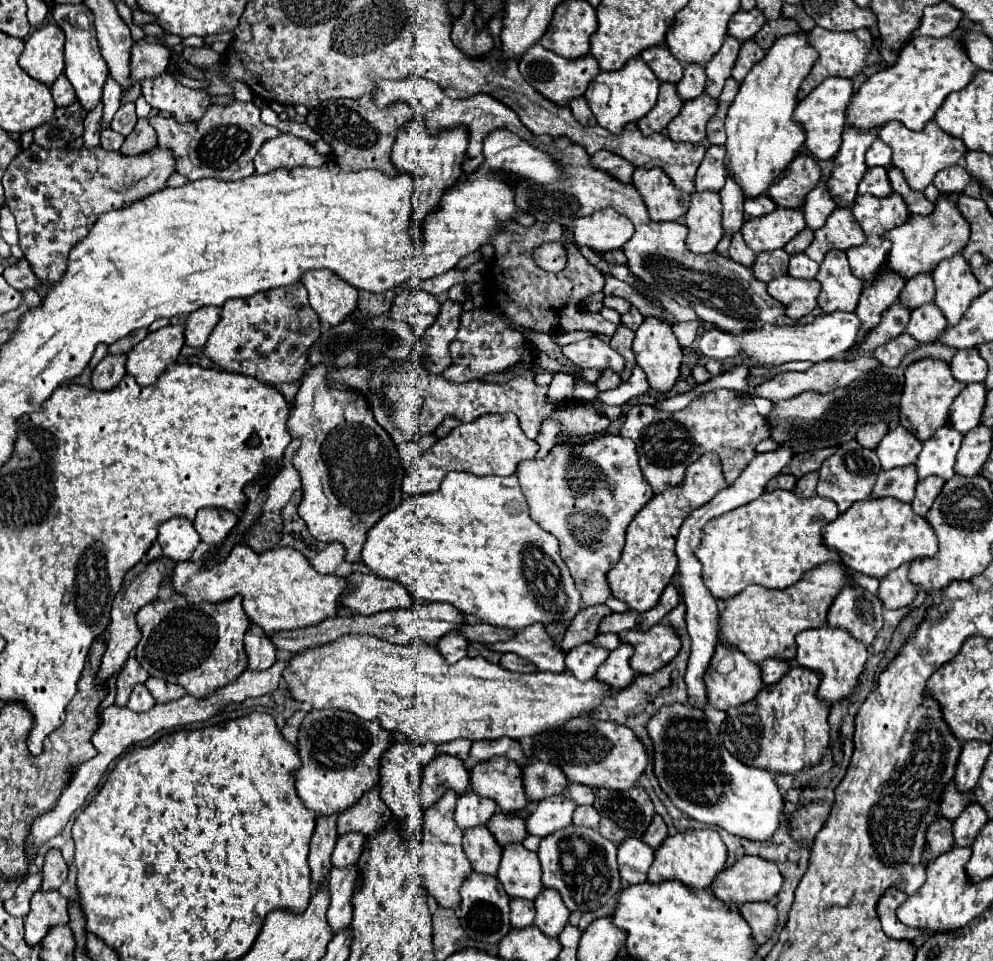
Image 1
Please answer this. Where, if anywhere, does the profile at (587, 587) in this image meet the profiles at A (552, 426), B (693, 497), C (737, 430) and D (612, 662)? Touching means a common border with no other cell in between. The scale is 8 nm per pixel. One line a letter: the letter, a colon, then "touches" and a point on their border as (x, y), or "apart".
A: touches (547, 453)
B: touches (623, 545)
C: touches (638, 462)
D: apart

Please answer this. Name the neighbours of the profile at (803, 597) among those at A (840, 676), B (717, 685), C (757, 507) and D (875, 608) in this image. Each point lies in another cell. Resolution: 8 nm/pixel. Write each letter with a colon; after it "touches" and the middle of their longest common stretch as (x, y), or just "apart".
A: touches (803, 631)
B: touches (748, 658)
C: touches (783, 587)
D: touches (834, 600)

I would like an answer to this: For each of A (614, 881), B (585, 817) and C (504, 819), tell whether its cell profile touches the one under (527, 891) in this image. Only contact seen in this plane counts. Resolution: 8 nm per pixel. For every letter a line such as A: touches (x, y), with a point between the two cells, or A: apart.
A: touches (541, 869)
B: apart
C: touches (511, 843)

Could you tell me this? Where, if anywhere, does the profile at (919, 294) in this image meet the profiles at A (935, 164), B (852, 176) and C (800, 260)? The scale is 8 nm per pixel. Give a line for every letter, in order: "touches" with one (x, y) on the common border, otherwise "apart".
A: apart
B: apart
C: apart

